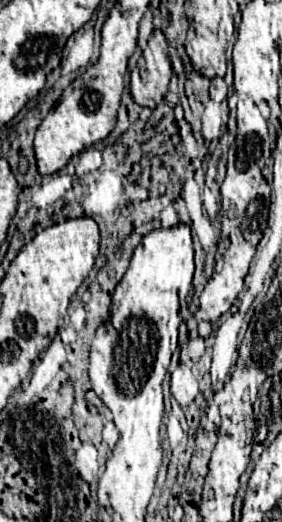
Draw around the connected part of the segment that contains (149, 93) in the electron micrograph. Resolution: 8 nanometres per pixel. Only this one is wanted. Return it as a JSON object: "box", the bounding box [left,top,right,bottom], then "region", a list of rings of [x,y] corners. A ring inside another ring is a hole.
{"box":[130,30,172,109],"region":[[[155,30],[150,45],[138,59],[136,69],[132,71],[130,91],[138,105],[156,109],[168,92],[168,83],[172,77],[172,65],[168,59],[168,44],[160,30]]]}

